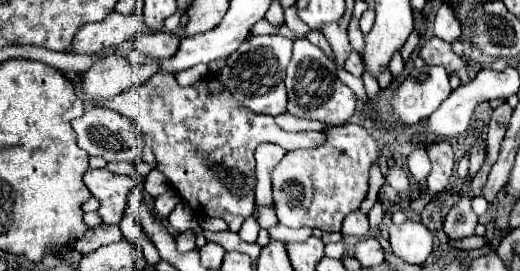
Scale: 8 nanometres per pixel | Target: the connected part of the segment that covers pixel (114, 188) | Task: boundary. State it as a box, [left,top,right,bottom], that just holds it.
[84,169,136,225]

